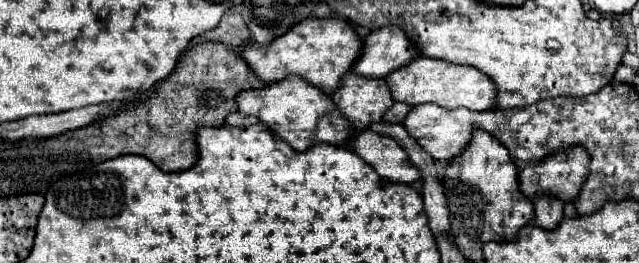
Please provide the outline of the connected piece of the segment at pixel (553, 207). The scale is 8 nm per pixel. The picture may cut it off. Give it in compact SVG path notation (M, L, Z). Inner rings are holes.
M542 194L542 196L536 196L532 202L534 202L534 224L546 230L552 230L560 224L562 208L564 208L562 200L550 194Z

